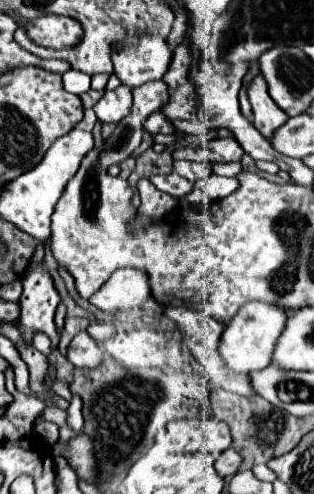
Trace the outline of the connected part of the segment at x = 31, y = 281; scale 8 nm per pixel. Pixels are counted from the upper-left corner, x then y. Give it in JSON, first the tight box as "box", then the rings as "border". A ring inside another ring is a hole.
{"box":[18,264,60,348],"border":[[[42,264],[38,266],[38,270],[34,270],[34,272],[30,272],[30,274],[24,276],[24,292],[22,292],[18,304],[20,304],[22,324],[24,324],[24,326],[22,326],[22,334],[26,336],[26,340],[32,342],[32,332],[34,332],[34,330],[42,330],[42,332],[46,332],[46,334],[50,336],[52,346],[56,348],[56,346],[58,346],[58,332],[56,332],[56,328],[54,328],[54,314],[56,314],[56,308],[58,308],[58,304],[60,304],[60,296],[58,296],[58,292],[56,292],[54,284],[52,284],[50,274],[44,270]],[[30,310],[32,310],[34,314],[32,314],[32,316],[26,316]]]}

